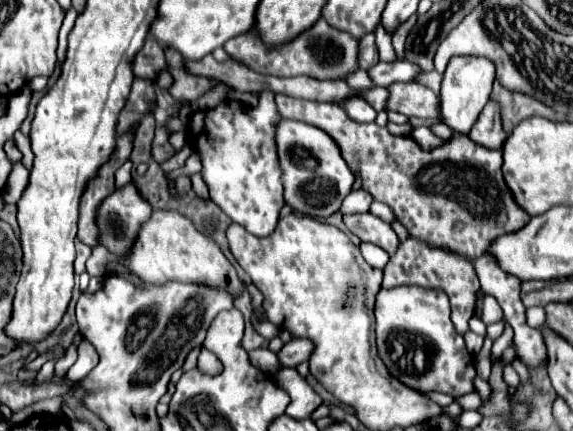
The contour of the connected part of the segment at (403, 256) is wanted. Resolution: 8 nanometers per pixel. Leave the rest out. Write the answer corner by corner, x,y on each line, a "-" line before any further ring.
281,93
275,97
275,103
283,119
309,123
331,135
339,145
341,155
347,161
351,173
361,175
361,189
367,191
373,197
373,201
381,201
389,205
395,213
395,219
401,225
405,225
405,229
409,231
407,241
399,243
397,253
390,257
385,267
383,287
389,289
401,285
419,285
425,289
445,291
451,299
451,309
453,309
451,321
455,329
461,335
465,335
469,331
469,319
475,315
477,291
481,287
479,279
475,277
475,267
471,265
471,257
485,255
487,245
491,245
495,237
501,237
503,233
515,233
515,229
521,229
531,219
529,213
523,213
523,209
515,205
515,201
511,199
511,191
503,181
501,151
477,145
465,135
455,135
445,145
431,151
423,151
411,137
395,137
387,131
387,127
379,127
375,123
357,123
349,119
349,115
339,105
287,97

